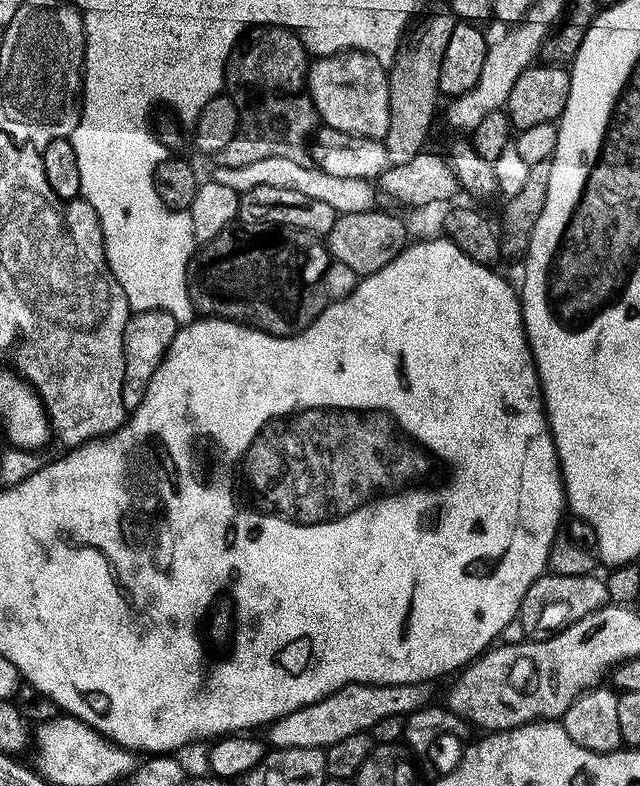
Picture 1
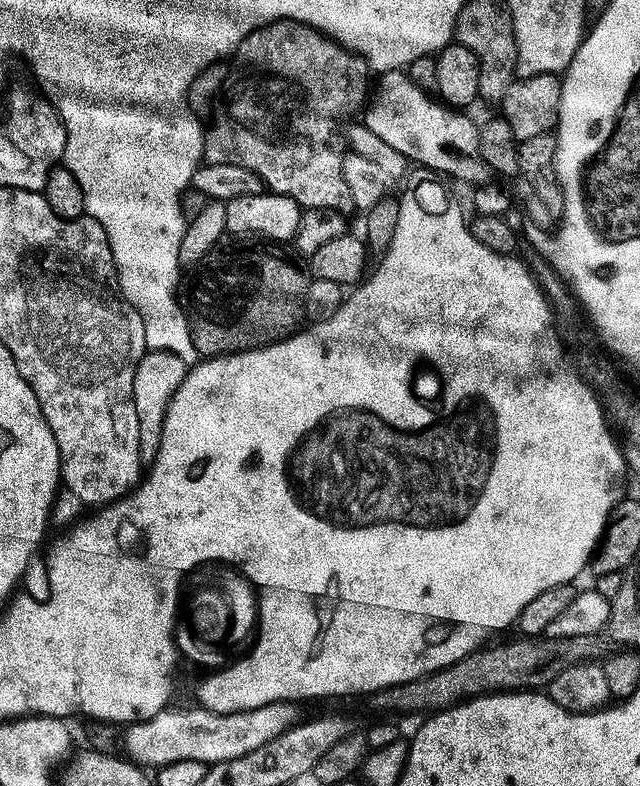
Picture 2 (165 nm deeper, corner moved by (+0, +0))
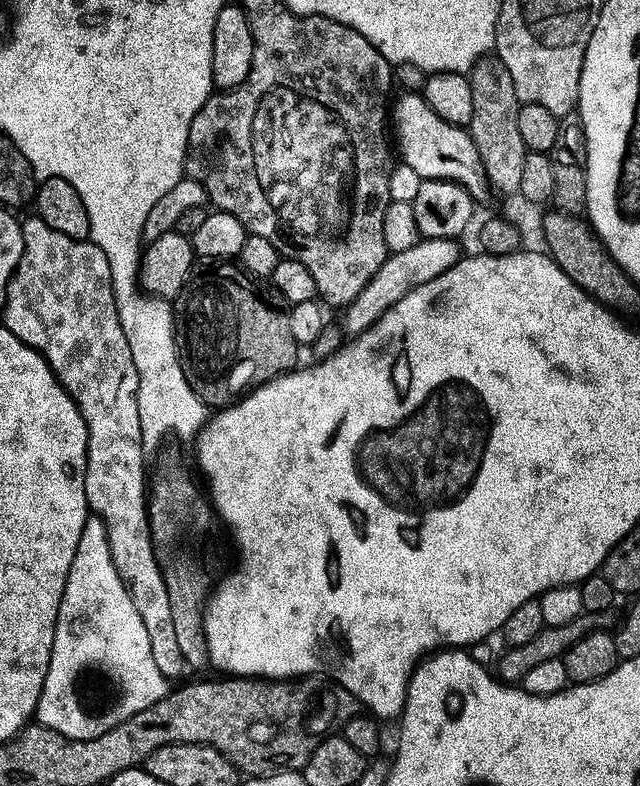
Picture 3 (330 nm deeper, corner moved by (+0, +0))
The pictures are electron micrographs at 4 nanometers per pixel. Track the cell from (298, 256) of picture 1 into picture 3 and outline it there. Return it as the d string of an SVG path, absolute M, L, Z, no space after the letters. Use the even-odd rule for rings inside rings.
M232 262L221 263L219 267L202 268L193 275L174 301L176 349L180 351L180 365L184 368L184 376L201 402L207 404L209 409L223 410L232 407L241 397L260 385L293 371L301 363L302 346L294 338L294 330L291 329L287 315L271 308L252 289L253 281L247 271L241 270Z

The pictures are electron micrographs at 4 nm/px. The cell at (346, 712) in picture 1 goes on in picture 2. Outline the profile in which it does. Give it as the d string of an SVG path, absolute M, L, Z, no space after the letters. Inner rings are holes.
M285 702L249 712L218 714L195 706L169 706L153 720L131 725L123 733L122 748L127 759L145 770L159 770L178 762L202 762L209 766L234 762L234 758L246 758L246 754L262 750L262 746L297 727L296 708L295 703Z

